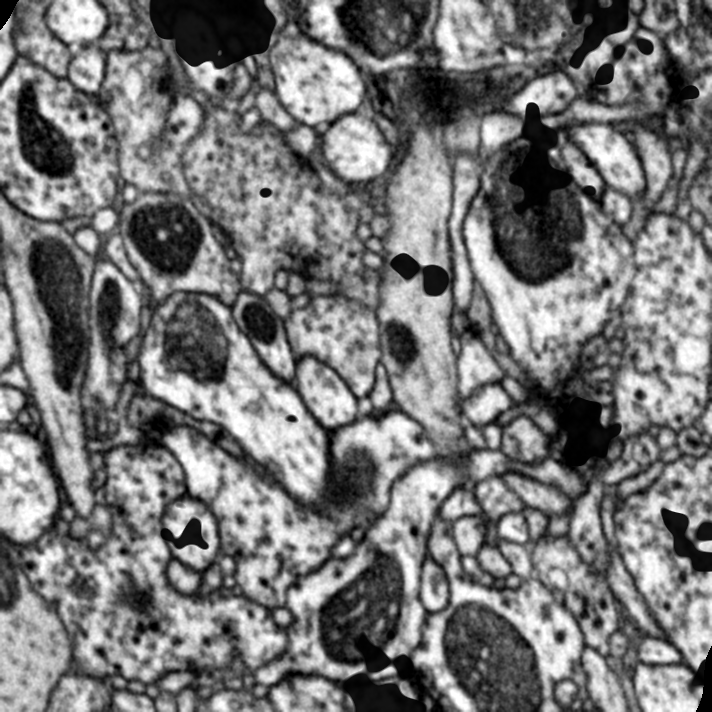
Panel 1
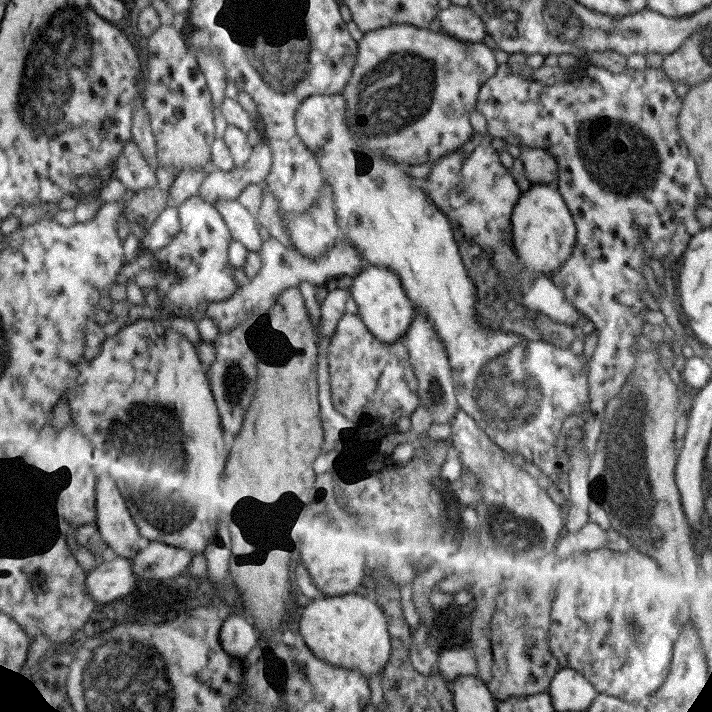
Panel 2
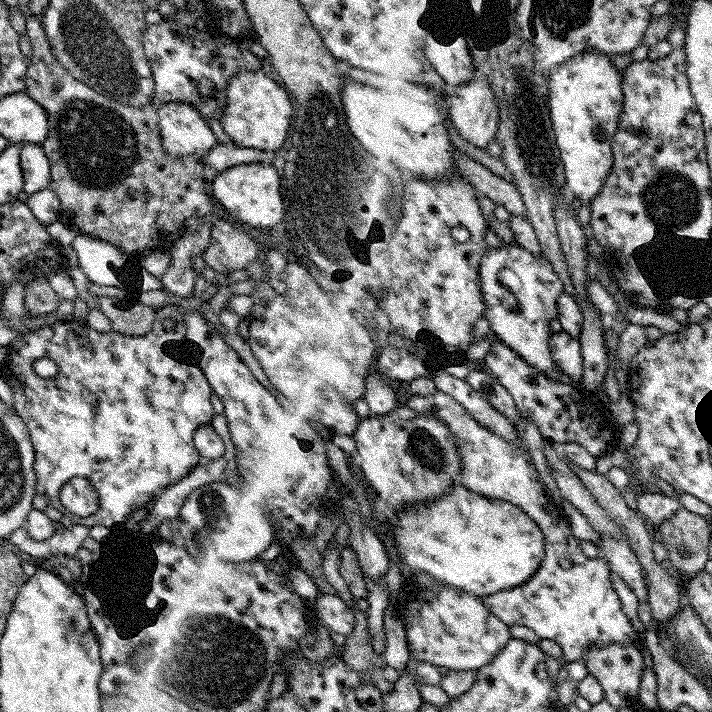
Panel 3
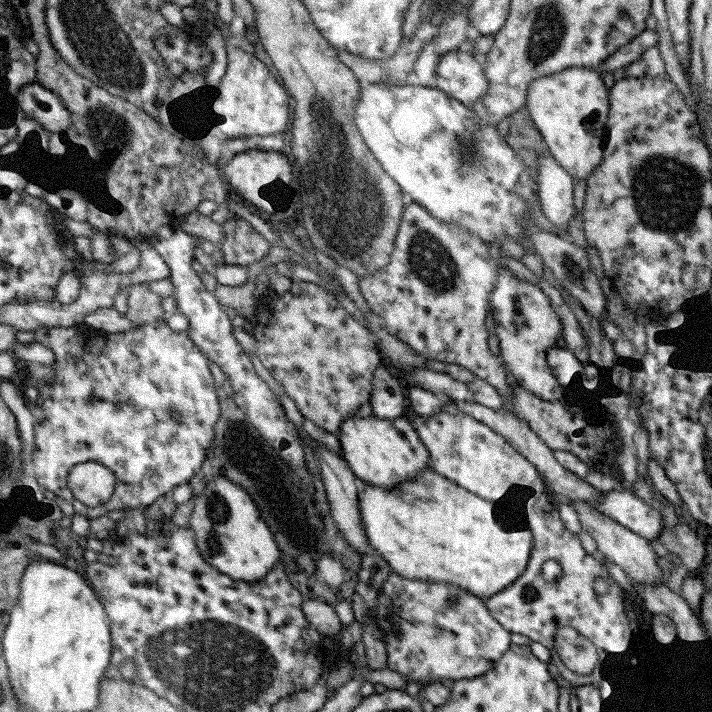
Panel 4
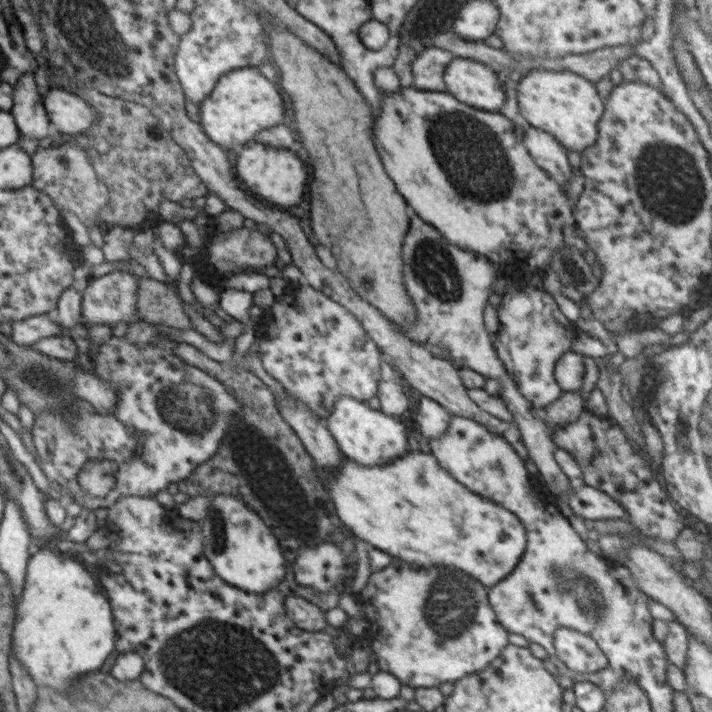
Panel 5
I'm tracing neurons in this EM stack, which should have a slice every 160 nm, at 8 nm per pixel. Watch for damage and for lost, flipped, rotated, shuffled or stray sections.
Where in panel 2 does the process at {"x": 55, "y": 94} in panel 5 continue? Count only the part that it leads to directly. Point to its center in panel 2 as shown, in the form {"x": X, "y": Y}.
{"x": 473, "y": 699}

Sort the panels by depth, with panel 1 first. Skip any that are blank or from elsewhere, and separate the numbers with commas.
1, 2, 5, 4, 3

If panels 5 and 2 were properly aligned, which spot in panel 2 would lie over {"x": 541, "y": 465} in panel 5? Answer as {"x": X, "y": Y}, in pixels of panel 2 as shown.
{"x": 244, "y": 167}

